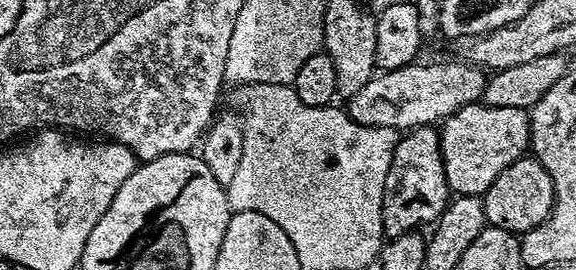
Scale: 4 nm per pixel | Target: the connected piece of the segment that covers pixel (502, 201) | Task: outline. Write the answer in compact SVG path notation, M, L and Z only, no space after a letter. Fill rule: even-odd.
M533 156L522 157L516 163L504 167L500 175L488 187L488 191L482 197L482 206L486 216L487 226L495 225L509 233L519 235L532 231L548 219L548 215L554 206L554 188L548 171Z

